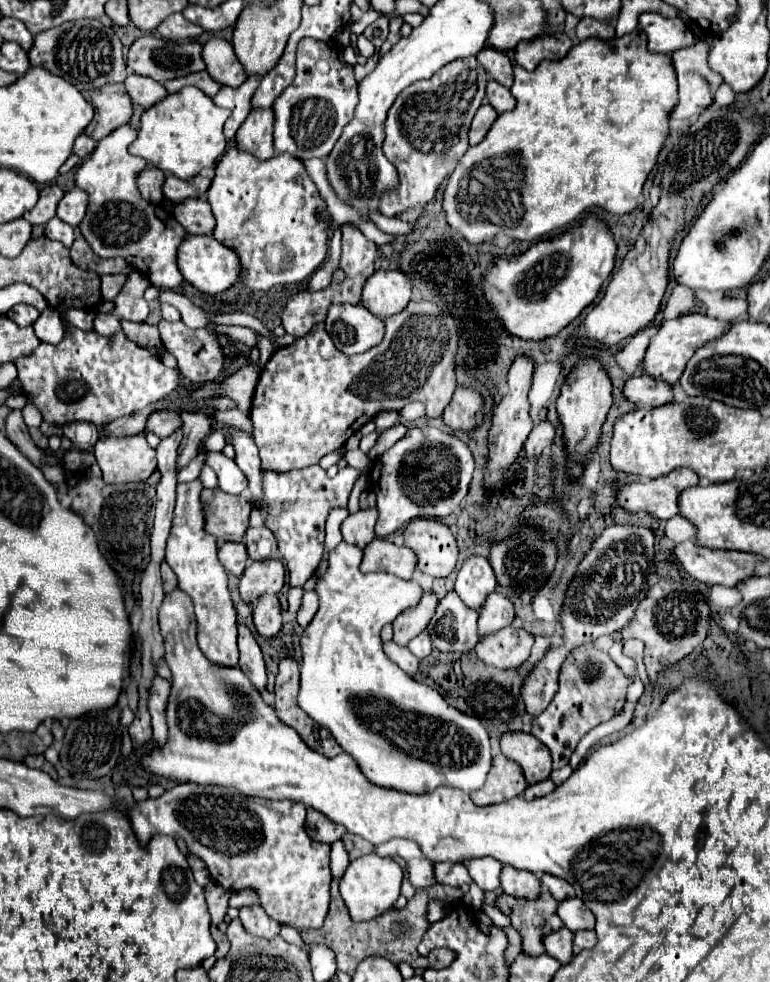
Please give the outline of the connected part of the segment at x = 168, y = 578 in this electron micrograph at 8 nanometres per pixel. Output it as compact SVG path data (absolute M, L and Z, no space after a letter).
M161 562L161 576L163 576L163 590L165 590L165 594L173 592L177 588L177 578L175 578L173 570L167 566L167 562Z

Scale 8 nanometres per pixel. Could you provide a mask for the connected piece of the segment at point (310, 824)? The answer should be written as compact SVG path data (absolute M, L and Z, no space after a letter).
M307 808L305 828L307 828L307 834L311 840L323 842L323 844L331 844L335 840L341 840L341 836L345 834L345 828L331 822L329 818L325 818L321 812L317 812L313 808Z

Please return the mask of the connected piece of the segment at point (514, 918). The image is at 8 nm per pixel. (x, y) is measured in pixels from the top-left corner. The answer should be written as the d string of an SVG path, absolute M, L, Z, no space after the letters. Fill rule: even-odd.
M543 890L537 900L519 900L509 894L499 894L495 898L495 906L511 918L511 926L521 934L523 954L527 956L545 954L543 938L563 928L563 922L557 916L559 902L553 900L547 890Z

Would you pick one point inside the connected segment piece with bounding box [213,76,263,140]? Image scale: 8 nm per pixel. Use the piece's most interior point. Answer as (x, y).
(238, 100)

